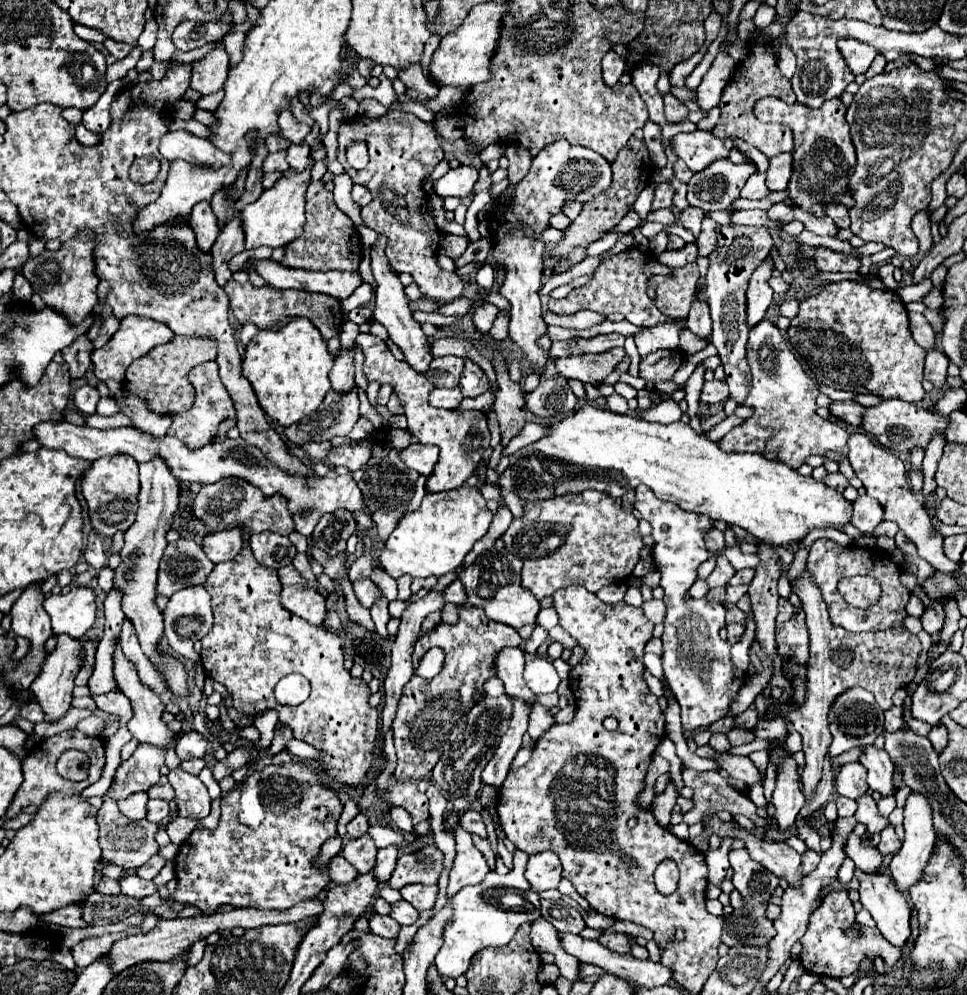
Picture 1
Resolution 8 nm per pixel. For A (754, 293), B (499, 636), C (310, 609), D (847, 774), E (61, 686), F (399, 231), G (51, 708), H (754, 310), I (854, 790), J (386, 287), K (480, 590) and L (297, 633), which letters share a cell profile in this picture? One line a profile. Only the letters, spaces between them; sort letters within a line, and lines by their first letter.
A H
B
C
D I
E G
F
J
K
L

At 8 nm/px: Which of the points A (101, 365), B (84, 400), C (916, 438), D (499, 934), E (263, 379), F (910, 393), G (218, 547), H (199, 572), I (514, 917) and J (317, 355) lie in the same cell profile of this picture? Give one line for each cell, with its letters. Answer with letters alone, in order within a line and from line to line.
A
B
C
D I
E J
F
G
H

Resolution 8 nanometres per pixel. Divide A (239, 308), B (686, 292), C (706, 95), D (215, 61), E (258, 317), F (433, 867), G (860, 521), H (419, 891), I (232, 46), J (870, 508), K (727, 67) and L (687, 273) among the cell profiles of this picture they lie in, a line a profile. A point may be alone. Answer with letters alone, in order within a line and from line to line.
A E
B L
C K
D
F
G J
H
I

